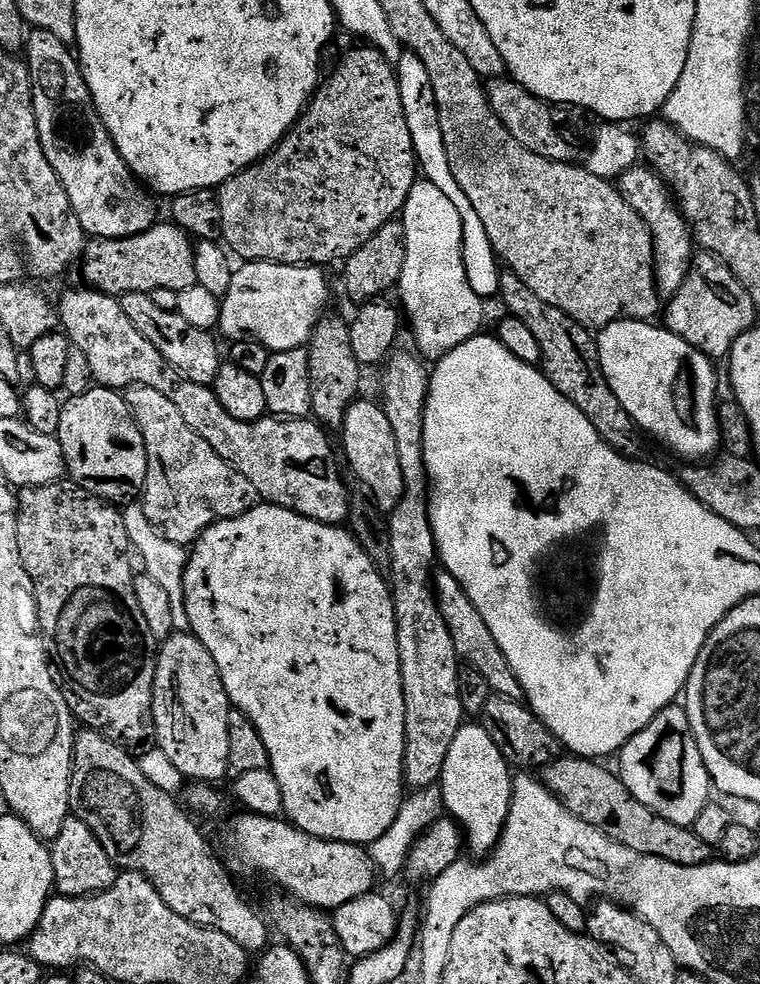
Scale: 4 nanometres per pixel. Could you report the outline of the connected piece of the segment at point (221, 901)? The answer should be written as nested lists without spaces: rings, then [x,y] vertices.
[[[91,730],[77,731],[76,745],[74,746],[74,754],[72,755],[72,785],[70,786],[71,815],[79,816],[82,822],[86,822],[86,826],[90,826],[90,830],[94,830],[98,842],[102,842],[106,854],[110,854],[110,858],[116,863],[117,869],[125,872],[137,872],[138,874],[142,874],[154,887],[156,887],[158,894],[162,894],[162,898],[169,904],[170,909],[180,914],[182,918],[186,918],[187,922],[196,923],[200,927],[213,928],[216,931],[221,931],[222,934],[229,935],[230,938],[236,939],[238,944],[249,954],[263,953],[270,944],[270,940],[268,940],[269,925],[266,923],[266,920],[266,925],[264,925],[263,918],[244,901],[244,896],[240,893],[239,886],[232,881],[232,876],[224,869],[223,862],[212,853],[212,848],[204,841],[204,836],[200,833],[199,826],[191,820],[193,817],[185,811],[182,804],[182,809],[180,809],[178,801],[180,800],[177,799],[175,795],[167,793],[166,790],[158,790],[158,786],[154,786],[154,782],[150,782],[150,778],[140,768],[139,759],[137,759],[133,753],[129,752],[127,748],[121,748],[119,744],[115,744],[112,740],[106,739],[101,732],[94,732]]]

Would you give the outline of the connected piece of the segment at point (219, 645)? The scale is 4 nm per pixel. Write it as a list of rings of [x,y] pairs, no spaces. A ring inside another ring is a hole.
[[[263,502],[257,503],[256,507],[251,508],[246,514],[235,516],[229,520],[220,520],[217,524],[211,524],[211,526],[196,539],[195,544],[191,545],[186,574],[184,575],[184,605],[186,606],[186,614],[188,615],[186,621],[187,627],[190,629],[192,635],[198,637],[202,642],[202,646],[206,646],[206,650],[210,650],[210,658],[214,658],[214,662],[218,666],[218,674],[222,678],[222,686],[228,695],[229,705],[242,714],[246,714],[246,718],[250,718],[250,722],[258,730],[258,734],[262,738],[262,743],[266,745],[268,763],[272,769],[274,778],[278,778],[278,786],[282,786],[282,802],[284,803],[283,815],[287,817],[295,828],[301,828],[303,832],[311,836],[317,836],[323,840],[350,842],[351,844],[359,844],[361,846],[371,846],[378,838],[382,838],[382,834],[386,834],[386,830],[390,830],[390,826],[394,826],[394,818],[398,818],[400,807],[404,805],[406,799],[406,785],[404,782],[406,702],[404,701],[404,687],[402,686],[402,674],[400,673],[398,634],[396,633],[396,611],[394,610],[392,590],[389,581],[385,579],[385,577],[383,580],[379,575],[383,576],[378,571],[375,562],[370,558],[370,554],[366,554],[366,550],[362,550],[362,546],[357,542],[355,536],[352,535],[347,527],[337,526],[335,524],[323,524],[317,520],[306,518],[294,510],[286,510],[277,504],[265,504]]]

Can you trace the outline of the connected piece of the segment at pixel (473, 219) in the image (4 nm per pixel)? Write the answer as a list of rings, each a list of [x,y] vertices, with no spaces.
[[[407,50],[401,51],[395,64],[398,90],[402,94],[402,111],[406,114],[406,127],[410,130],[410,142],[414,142],[414,154],[423,179],[429,180],[450,202],[454,202],[458,214],[462,218],[462,266],[466,266],[466,278],[470,282],[470,290],[481,298],[493,298],[500,295],[500,273],[502,261],[496,255],[490,238],[486,235],[486,226],[482,226],[482,218],[478,218],[478,210],[458,182],[454,182],[454,173],[450,171],[450,158],[446,158],[446,142],[442,142],[442,118],[438,118],[438,98],[434,98],[434,86],[430,82],[430,73],[426,70],[422,58]]]

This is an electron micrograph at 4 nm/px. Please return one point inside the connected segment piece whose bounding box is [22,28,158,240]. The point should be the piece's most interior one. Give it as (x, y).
(111, 203)

